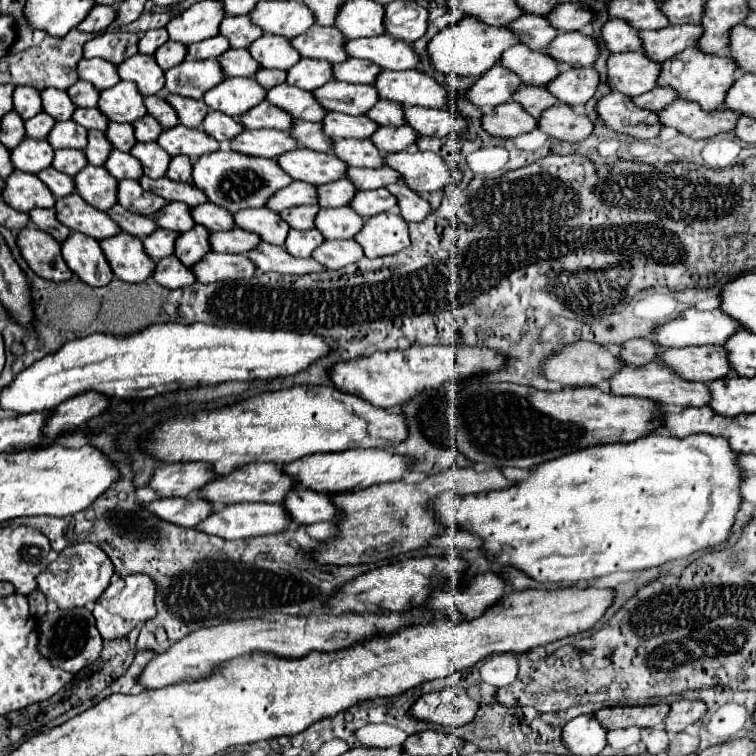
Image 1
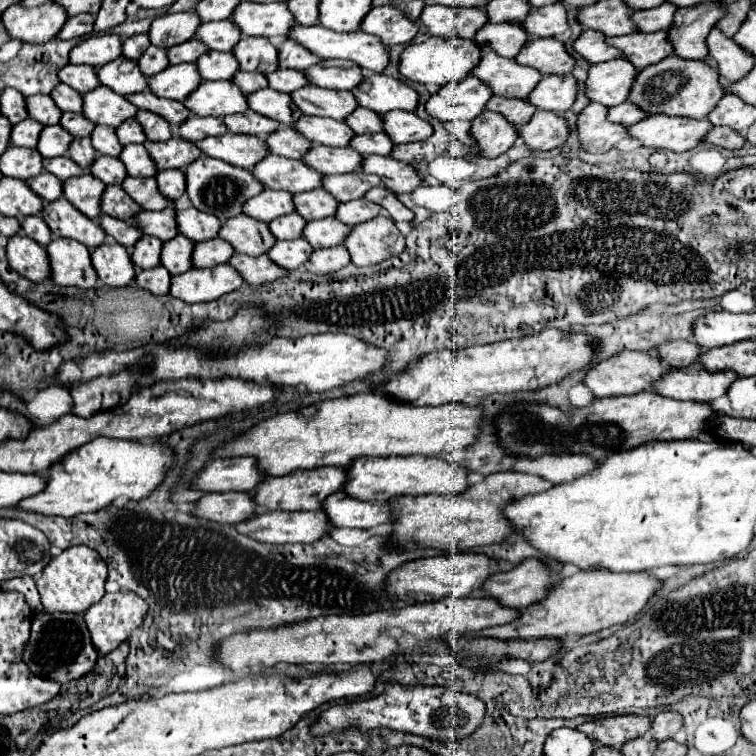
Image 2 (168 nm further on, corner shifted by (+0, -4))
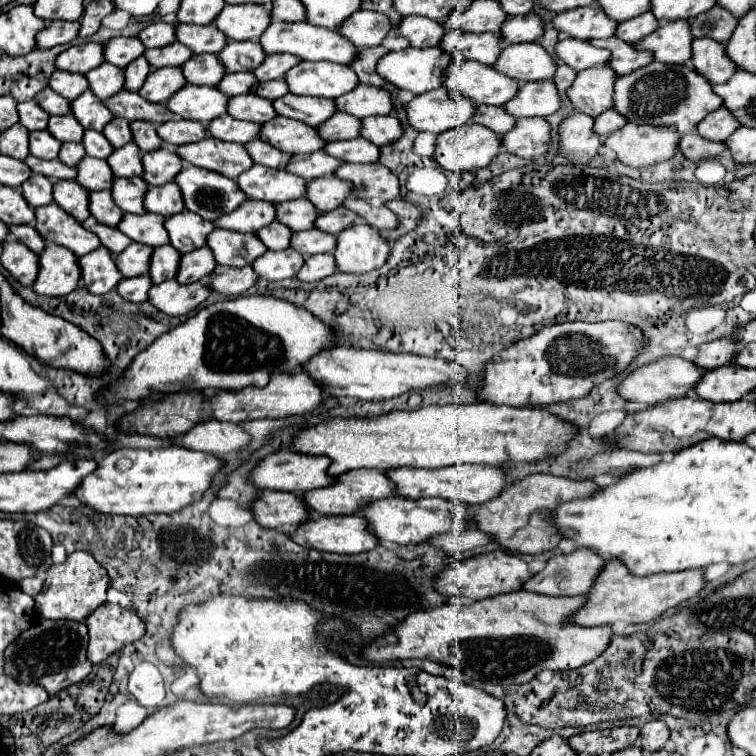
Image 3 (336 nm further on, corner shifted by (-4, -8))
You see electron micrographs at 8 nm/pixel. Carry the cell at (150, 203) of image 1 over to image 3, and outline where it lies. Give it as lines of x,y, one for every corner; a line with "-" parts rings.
110,191
92,193
92,197
90,197
90,213
100,223
110,225
110,227
116,227
120,223
120,219
124,217
124,211
112,201
112,193

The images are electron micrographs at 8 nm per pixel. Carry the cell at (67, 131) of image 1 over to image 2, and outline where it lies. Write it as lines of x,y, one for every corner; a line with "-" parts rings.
60,125
44,127
36,149
42,157
60,157
60,155
68,153
70,143
72,143
72,135
64,133
64,129
60,129

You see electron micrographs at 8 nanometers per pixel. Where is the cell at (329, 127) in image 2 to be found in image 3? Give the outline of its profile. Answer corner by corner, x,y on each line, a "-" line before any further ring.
276,117
264,123
260,139
292,155
314,153
314,151
324,149
326,145
326,141
320,137
320,131
316,127
310,127
310,125
304,125
300,121
292,121
286,117

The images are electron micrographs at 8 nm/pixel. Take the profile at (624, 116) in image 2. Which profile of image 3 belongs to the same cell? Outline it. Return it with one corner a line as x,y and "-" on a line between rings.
610,109
610,111
604,111
602,115
596,117
594,131
596,131
600,137
608,137
608,135
614,133
616,129
622,129
626,123
628,123
626,117
620,117
620,115
616,113
616,109

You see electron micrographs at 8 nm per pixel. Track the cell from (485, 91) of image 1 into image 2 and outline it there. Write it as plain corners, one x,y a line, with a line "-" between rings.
468,75
462,81
440,87
426,101
426,111
440,121
472,121
482,113
490,97
492,93
488,93
488,87

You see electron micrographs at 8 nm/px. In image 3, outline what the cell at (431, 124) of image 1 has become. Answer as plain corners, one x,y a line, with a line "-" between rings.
396,115
362,119
362,137
372,141
378,147
384,147
384,145
390,145
392,141
398,141
400,133
402,133
402,123

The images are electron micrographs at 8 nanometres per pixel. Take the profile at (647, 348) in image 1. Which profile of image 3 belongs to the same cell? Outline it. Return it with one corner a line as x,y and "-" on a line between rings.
724,337
724,339
712,341
712,343
700,345
698,355
692,359
692,363
710,371
710,369
730,363
734,353
736,353
736,341
730,337

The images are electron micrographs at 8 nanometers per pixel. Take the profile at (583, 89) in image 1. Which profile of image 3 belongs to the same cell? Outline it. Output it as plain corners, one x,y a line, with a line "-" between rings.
536,81
524,83
518,95
508,101
506,111
514,117
546,117
552,113
526,113
526,111
558,111
562,107
562,99
552,81

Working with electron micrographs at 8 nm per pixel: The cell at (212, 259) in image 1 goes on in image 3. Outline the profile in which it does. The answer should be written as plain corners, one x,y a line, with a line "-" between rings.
170,279
152,287
150,303
166,315
188,315
192,309
204,303
210,293
212,289
208,289
206,281
180,285
176,279

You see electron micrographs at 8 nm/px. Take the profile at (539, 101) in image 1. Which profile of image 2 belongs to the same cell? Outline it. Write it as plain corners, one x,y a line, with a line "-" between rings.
492,97
486,107
494,113
500,113
502,117
506,117
506,121
514,123
514,125
524,125
532,113
536,111
534,105
526,103
526,101
516,101
516,99
508,99
508,97

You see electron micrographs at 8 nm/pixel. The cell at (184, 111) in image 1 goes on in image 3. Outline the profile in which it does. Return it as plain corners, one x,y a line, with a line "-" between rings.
122,91
116,93
114,97
104,101
108,109
114,113
114,117
124,117
128,121
134,119
144,119
154,125
162,125
164,121
170,121
174,113
170,109
164,109
162,103
152,103
140,97
140,93
134,91

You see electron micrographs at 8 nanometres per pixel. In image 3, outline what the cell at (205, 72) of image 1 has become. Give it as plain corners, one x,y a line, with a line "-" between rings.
180,67
154,69
140,89
140,95
154,103
166,103
180,87
184,87
184,73

